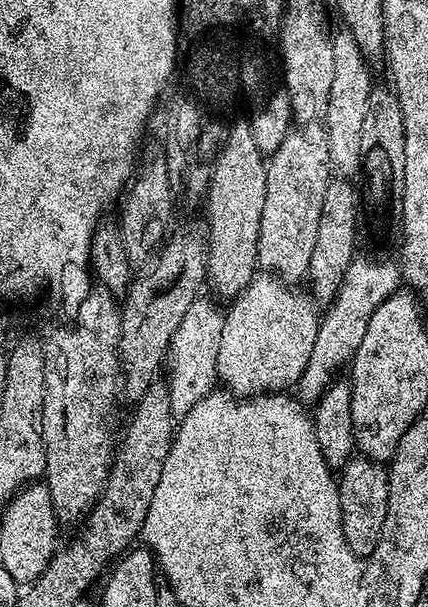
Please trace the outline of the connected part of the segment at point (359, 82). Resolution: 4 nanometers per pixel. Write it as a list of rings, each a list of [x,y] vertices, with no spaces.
[[[341,30],[340,33],[334,34],[333,38],[331,39],[332,46],[333,46],[333,52],[334,52],[334,80],[332,80],[332,87],[330,87],[330,98],[329,98],[329,106],[327,107],[326,113],[324,115],[324,121],[326,121],[326,124],[324,123],[324,131],[327,138],[327,144],[329,146],[329,158],[331,165],[338,171],[338,169],[342,172],[342,174],[350,174],[346,172],[358,172],[359,168],[361,167],[362,158],[363,158],[363,149],[361,144],[361,134],[362,134],[362,124],[364,122],[364,117],[366,115],[366,110],[368,109],[368,100],[370,100],[370,94],[374,87],[374,81],[372,81],[372,78],[370,76],[370,70],[366,64],[367,57],[365,54],[361,51],[359,48],[357,42],[354,40],[351,33],[349,33],[347,30]]]

